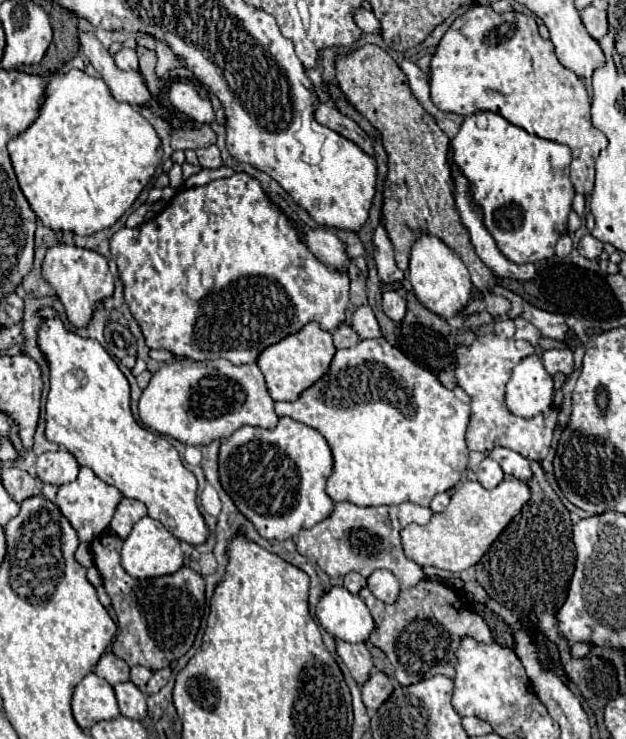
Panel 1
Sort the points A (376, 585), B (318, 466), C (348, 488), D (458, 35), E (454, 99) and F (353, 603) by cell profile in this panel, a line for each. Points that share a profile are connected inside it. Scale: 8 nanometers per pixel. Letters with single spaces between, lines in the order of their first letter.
A
B
C
D E
F

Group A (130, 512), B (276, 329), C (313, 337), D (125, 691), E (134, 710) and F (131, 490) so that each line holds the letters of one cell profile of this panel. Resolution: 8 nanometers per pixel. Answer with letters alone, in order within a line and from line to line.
A
B
C
D E
F

